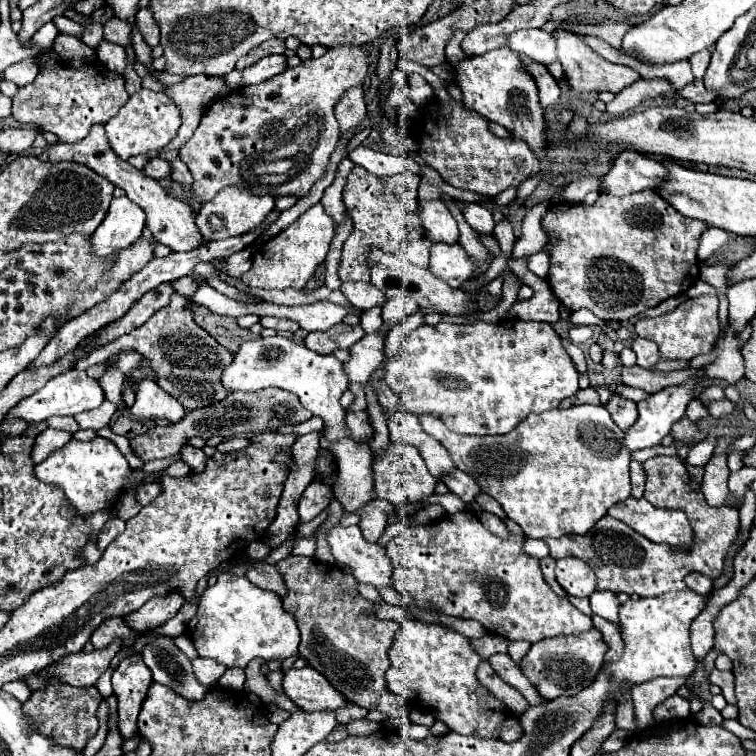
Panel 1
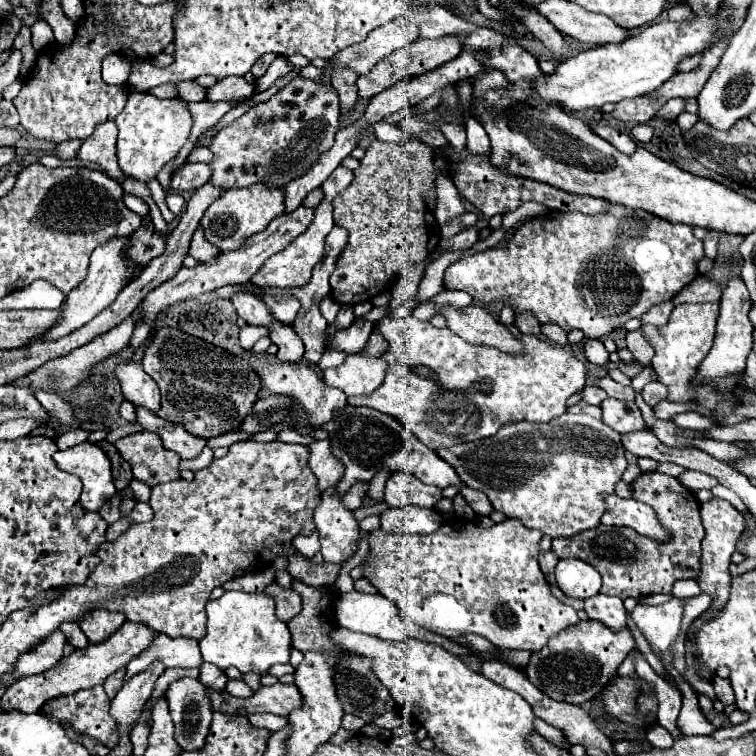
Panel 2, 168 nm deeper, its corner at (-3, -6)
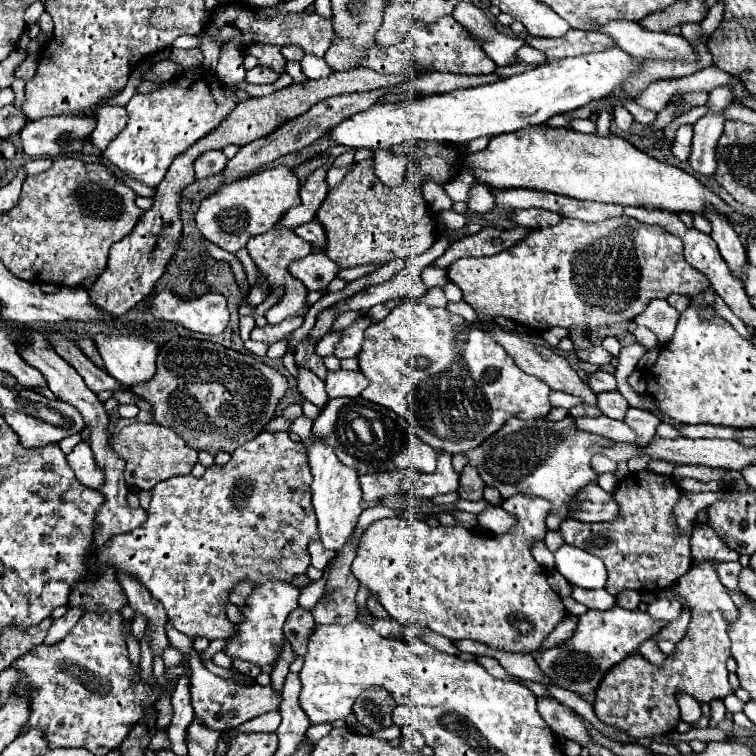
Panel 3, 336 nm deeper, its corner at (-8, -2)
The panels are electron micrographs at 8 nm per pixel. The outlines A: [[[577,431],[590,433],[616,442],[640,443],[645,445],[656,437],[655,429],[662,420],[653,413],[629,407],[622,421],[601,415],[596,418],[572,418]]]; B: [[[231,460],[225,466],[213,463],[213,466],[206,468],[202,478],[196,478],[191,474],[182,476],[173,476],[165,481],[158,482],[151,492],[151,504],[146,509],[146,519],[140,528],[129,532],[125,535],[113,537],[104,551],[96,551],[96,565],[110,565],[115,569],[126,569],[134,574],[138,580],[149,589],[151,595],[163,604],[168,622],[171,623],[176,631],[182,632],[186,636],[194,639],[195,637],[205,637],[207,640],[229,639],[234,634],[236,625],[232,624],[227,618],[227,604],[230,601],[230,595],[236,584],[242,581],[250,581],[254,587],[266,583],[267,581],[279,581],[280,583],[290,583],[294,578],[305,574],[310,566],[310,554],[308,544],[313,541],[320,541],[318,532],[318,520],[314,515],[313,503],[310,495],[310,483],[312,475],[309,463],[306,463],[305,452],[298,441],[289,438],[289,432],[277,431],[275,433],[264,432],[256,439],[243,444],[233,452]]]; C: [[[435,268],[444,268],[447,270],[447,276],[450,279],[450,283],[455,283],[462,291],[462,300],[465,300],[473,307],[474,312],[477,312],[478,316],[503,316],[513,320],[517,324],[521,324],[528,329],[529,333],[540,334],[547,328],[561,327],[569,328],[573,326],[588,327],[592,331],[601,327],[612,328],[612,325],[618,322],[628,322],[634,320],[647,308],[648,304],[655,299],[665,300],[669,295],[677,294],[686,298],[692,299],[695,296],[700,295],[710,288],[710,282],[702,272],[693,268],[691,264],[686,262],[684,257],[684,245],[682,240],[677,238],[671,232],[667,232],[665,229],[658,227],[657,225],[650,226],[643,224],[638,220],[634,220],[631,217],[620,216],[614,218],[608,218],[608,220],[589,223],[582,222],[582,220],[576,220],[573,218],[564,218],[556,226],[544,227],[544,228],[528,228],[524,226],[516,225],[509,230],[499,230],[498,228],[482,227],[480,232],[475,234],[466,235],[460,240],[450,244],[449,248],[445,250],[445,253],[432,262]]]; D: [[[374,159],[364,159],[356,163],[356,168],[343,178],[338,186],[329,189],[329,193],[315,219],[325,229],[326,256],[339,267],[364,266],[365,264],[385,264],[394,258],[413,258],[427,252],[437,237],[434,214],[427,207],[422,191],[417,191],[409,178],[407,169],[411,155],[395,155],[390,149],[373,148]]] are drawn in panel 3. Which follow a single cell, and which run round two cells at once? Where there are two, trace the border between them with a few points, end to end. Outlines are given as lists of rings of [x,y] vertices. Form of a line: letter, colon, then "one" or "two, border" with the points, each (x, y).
A: two, border (622, 420), (635, 434), (638, 442)
B: one
C: two, border (536, 230), (531, 231), (518, 243), (503, 251), (491, 255), (463, 256), (446, 269)
D: two, border (374, 158), (372, 171), (388, 187), (398, 185), (406, 176)

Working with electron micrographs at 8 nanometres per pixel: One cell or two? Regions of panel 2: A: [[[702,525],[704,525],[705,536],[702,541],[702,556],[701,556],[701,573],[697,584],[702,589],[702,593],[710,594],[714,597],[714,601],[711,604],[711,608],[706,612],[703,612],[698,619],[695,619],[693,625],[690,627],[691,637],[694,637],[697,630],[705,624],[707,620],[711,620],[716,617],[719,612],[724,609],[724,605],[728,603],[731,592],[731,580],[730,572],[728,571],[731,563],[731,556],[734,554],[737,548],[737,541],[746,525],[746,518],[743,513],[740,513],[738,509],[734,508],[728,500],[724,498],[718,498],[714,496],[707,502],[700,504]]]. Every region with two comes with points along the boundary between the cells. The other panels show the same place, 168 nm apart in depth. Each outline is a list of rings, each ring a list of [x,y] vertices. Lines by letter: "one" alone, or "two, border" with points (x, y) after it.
A: one

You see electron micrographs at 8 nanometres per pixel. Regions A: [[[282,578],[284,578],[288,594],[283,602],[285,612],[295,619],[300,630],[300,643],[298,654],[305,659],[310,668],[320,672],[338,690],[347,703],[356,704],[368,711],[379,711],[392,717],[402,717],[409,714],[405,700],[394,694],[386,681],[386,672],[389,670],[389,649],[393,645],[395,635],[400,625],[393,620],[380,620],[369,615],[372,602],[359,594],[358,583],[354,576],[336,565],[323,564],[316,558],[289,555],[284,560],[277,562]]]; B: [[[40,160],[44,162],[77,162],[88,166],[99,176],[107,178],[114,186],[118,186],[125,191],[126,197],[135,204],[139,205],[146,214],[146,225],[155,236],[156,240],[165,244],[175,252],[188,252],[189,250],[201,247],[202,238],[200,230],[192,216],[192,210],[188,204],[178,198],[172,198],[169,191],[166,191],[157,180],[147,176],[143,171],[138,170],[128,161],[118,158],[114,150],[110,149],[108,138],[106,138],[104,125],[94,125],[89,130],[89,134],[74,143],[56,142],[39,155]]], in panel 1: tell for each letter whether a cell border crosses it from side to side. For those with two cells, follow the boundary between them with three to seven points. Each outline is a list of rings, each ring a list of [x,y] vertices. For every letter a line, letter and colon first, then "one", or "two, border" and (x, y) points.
A: one
B: one

